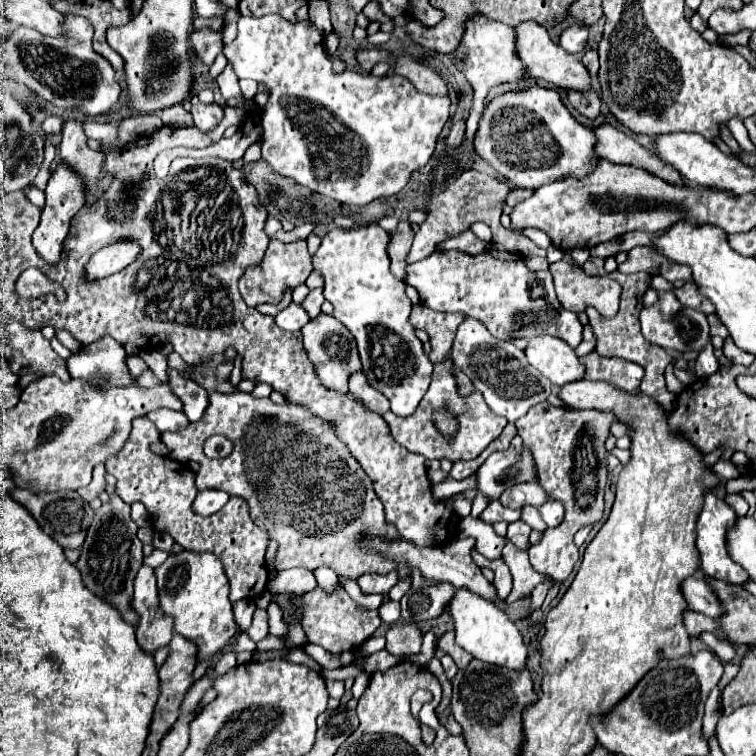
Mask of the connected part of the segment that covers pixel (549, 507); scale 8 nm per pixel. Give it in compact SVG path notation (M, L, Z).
M546 502L546 504L540 506L538 510L540 510L544 522L546 522L550 528L558 526L558 524L562 522L562 518L564 518L564 510L562 510L562 504L560 504L560 502Z

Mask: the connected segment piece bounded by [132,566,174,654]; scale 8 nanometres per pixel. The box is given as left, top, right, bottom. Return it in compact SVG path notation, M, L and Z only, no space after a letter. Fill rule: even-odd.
M142 566L134 578L132 606L140 614L140 624L136 628L138 644L150 654L166 646L172 638L174 624L172 620L164 620L164 614L158 604L156 576L150 566Z

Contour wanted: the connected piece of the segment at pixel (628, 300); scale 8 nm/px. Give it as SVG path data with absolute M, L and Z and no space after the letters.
M630 274L630 276L620 276L620 286L622 286L622 302L620 302L620 310L614 318L604 318L600 316L596 310L588 308L588 320L590 326L594 330L596 336L596 350L600 356L616 356L616 358L628 358L630 362L636 362L644 368L644 378L640 384L640 392L654 396L660 388L664 388L664 368L670 362L670 354L666 354L664 348L654 346L650 342L646 342L646 338L642 338L640 326L638 326L638 314L644 308L642 304L642 294L646 292L650 282L650 274Z

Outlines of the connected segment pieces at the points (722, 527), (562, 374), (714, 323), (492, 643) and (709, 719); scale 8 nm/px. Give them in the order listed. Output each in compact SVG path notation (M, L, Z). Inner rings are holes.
M712 492L706 494L706 502L704 502L704 508L700 512L700 518L698 518L698 524L696 524L696 532L698 532L698 538L696 538L696 546L700 550L700 568L704 570L704 574L708 578L714 578L714 580L724 580L724 582L732 582L734 586L744 586L748 584L752 578L750 574L746 574L746 570L742 570L742 566L738 566L728 550L726 550L726 534L730 530L730 526L734 526L736 522L736 512L734 508L730 508L724 500L716 498Z
M554 336L532 338L526 350L526 358L556 386L578 382L586 374L586 366L582 366L574 348Z
M710 314L708 322L710 322L710 336L720 336L720 338L728 338L730 336L730 332L726 330L726 326L720 322L720 318L716 314Z
M458 590L450 604L450 616L454 620L456 630L456 644L462 646L466 652L470 652L476 660L482 660L486 664L494 666L506 666L510 670L524 670L528 660L528 648L524 644L524 638L514 622L506 616L502 606L480 598L478 594L472 594L470 590Z
M714 688L706 700L706 714L704 714L704 736L706 738L710 738L714 734L716 722L720 716L722 716L722 712L720 712L720 688Z

